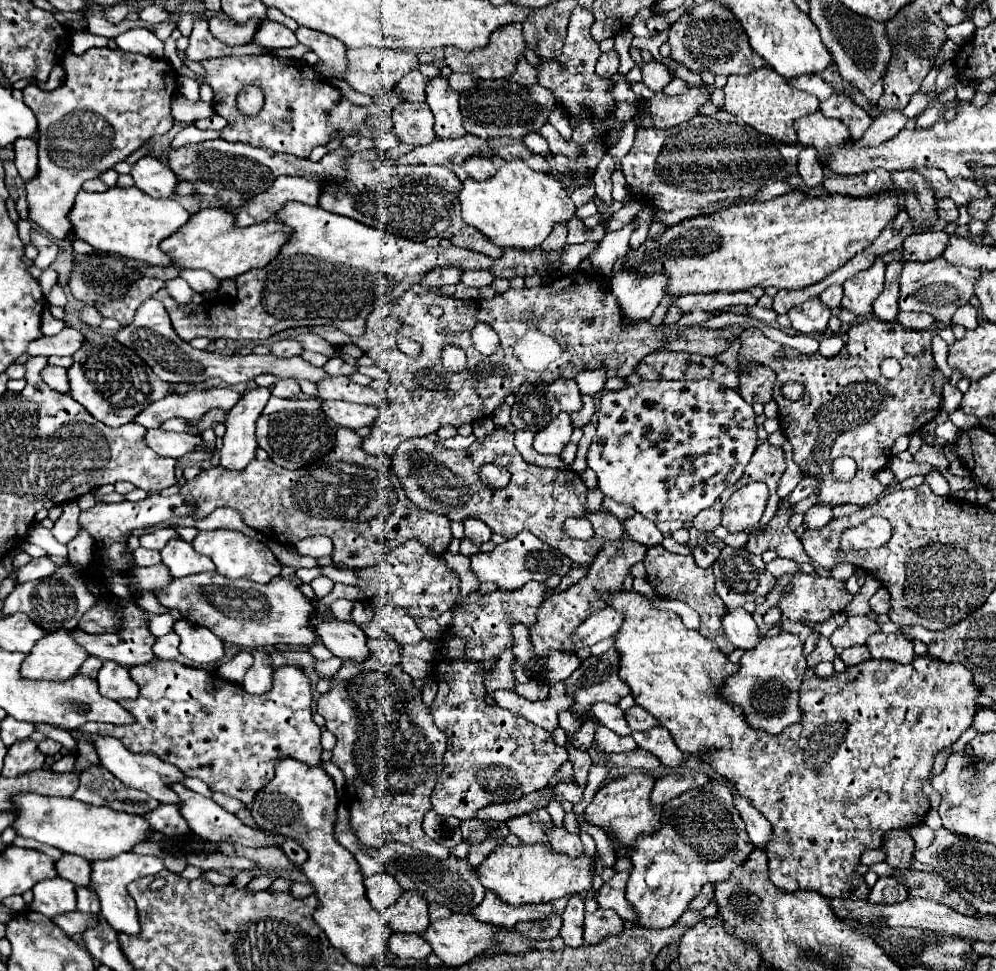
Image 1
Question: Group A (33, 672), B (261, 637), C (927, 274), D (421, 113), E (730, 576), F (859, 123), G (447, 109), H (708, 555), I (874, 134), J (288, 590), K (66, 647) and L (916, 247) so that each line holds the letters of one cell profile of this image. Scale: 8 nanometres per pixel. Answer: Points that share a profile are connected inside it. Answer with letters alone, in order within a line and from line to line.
A K
B J
C
D
E
F
G
H
I
L

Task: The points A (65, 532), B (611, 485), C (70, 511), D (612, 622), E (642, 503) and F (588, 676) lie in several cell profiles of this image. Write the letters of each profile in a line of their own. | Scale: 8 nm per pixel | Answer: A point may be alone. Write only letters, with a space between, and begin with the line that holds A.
A C
B E
D
F

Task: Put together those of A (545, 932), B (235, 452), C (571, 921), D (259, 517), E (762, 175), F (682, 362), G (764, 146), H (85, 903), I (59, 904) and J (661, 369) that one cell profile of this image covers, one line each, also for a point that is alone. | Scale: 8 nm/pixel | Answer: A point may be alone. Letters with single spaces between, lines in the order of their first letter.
A
B
C
D
E G
F J
H
I

